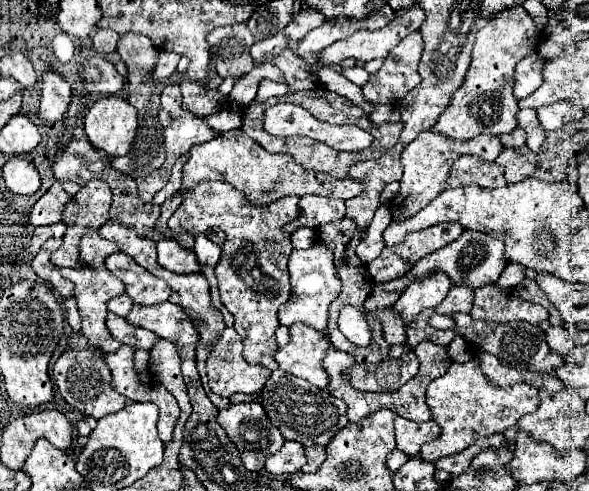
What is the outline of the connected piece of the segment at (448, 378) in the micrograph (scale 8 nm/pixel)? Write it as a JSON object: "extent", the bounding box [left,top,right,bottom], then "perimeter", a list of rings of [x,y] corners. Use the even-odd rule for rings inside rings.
{"extent":[421,360,539,462],"perimeter":[[[475,360],[463,364],[451,364],[449,370],[435,378],[427,388],[427,406],[433,412],[433,420],[441,426],[441,436],[423,444],[421,458],[435,462],[437,458],[457,454],[467,446],[475,444],[477,438],[495,432],[505,432],[517,424],[521,416],[535,412],[539,406],[539,390],[529,384],[517,384],[513,388],[493,388],[479,370]]]}

